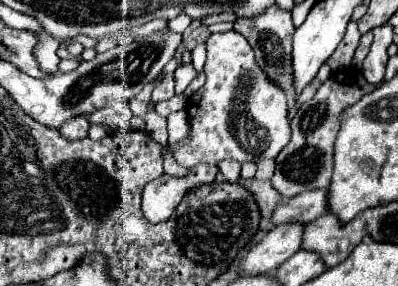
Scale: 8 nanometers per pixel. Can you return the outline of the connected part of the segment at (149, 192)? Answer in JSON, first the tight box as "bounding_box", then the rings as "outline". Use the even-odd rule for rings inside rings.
{"bounding_box":[141,164,217,224],"outline":[[[199,164],[199,166],[191,168],[189,174],[183,178],[175,178],[175,176],[167,176],[167,174],[159,176],[157,180],[149,182],[143,190],[143,202],[141,202],[143,216],[151,224],[165,222],[173,214],[173,210],[179,206],[181,198],[191,188],[213,182],[215,174],[217,174],[217,168]]]}

